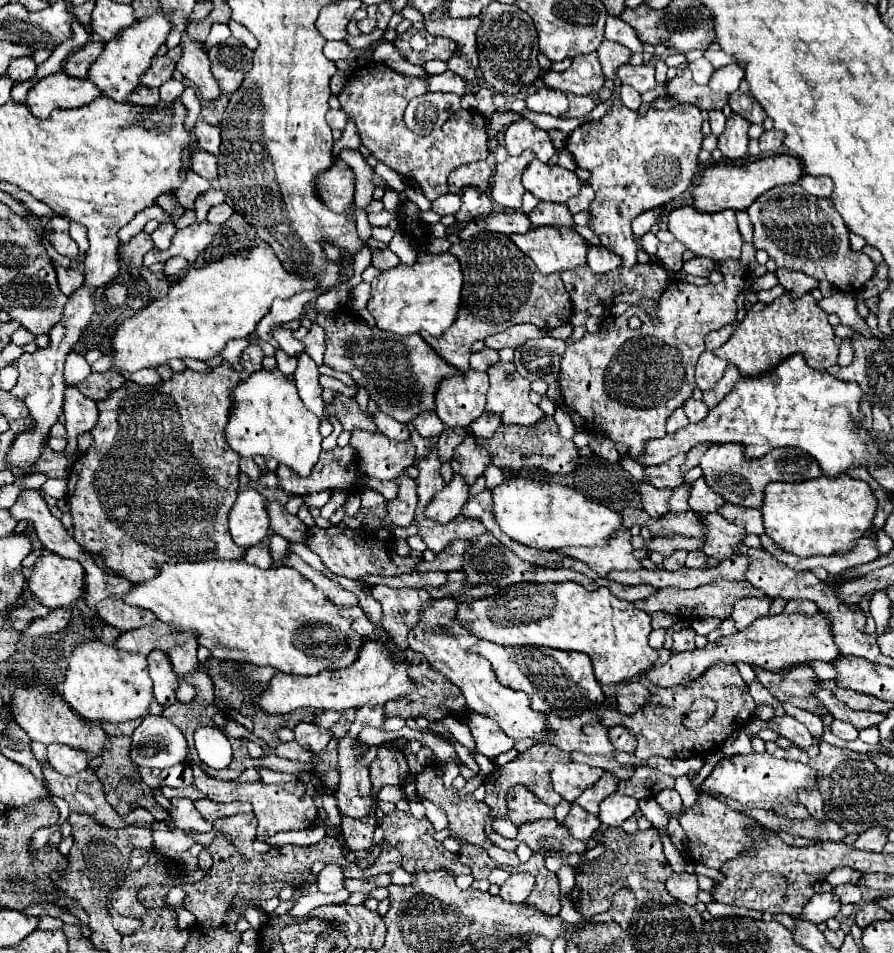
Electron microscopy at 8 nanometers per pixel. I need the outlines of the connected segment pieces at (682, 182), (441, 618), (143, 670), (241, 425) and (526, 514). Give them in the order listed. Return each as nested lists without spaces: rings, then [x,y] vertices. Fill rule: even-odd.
[[[614,99],[612,111],[606,117],[598,121],[582,123],[570,133],[566,147],[574,155],[576,165],[592,173],[588,183],[596,191],[596,199],[590,205],[590,213],[592,213],[590,227],[600,237],[602,245],[622,259],[620,267],[632,269],[638,263],[636,259],[638,249],[636,249],[636,241],[632,233],[632,221],[644,211],[662,209],[674,197],[686,193],[692,187],[694,175],[698,171],[698,153],[702,151],[702,139],[704,139],[702,115],[696,105],[680,103],[668,111],[648,109],[646,115],[640,117],[636,111],[630,111],[628,107],[624,107],[620,99]]]
[[[452,597],[436,599],[436,601],[432,601],[432,605],[424,607],[424,615],[422,615],[420,623],[408,631],[408,645],[414,651],[422,653],[434,671],[444,673],[454,685],[460,687],[470,709],[496,721],[498,727],[508,737],[512,737],[516,741],[522,741],[522,739],[552,741],[556,737],[556,733],[544,727],[546,715],[532,711],[530,699],[522,691],[512,691],[512,689],[500,685],[496,681],[494,671],[490,669],[490,663],[472,651],[472,647],[478,643],[478,638],[474,635],[468,635],[468,631],[456,623],[456,607],[458,607],[458,601]],[[442,625],[452,627],[452,631],[440,633]]]
[[[88,639],[72,651],[66,679],[60,683],[60,693],[80,719],[104,723],[140,719],[148,715],[150,701],[154,699],[146,657],[108,647],[96,639]]]
[[[262,369],[252,373],[250,379],[234,391],[234,409],[226,425],[226,441],[244,459],[272,457],[280,465],[290,467],[296,475],[308,477],[322,451],[318,425],[318,417],[308,411],[298,397],[294,379],[282,375],[278,369]]]
[[[510,479],[492,491],[494,515],[500,529],[514,541],[538,549],[558,551],[566,547],[604,547],[624,529],[622,515],[586,499],[582,493],[556,483]]]

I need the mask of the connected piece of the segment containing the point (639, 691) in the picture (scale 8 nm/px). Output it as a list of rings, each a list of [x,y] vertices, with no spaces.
[[[630,681],[630,683],[622,683],[620,687],[616,687],[616,705],[618,711],[624,715],[632,715],[640,709],[644,709],[650,701],[650,691],[640,685],[638,681]]]

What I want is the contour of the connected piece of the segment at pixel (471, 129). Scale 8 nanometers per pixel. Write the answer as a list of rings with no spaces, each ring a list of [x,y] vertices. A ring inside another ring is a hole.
[[[380,63],[366,65],[360,73],[352,75],[342,91],[338,93],[338,101],[342,105],[342,111],[354,119],[358,137],[362,145],[366,145],[372,155],[398,171],[400,175],[408,177],[410,181],[416,181],[424,195],[434,201],[440,195],[448,193],[446,179],[450,171],[454,171],[460,165],[474,163],[480,159],[486,159],[486,117],[476,111],[458,111],[448,123],[438,127],[432,135],[416,135],[404,125],[404,111],[412,97],[426,93],[428,87],[424,87],[424,79],[412,79],[406,75],[400,75]]]

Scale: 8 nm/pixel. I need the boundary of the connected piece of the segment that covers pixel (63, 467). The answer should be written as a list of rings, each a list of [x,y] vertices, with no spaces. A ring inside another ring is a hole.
[[[46,441],[42,457],[40,457],[40,461],[38,461],[34,471],[48,473],[50,478],[68,479],[70,469],[70,464],[66,461],[64,453],[52,453]]]

